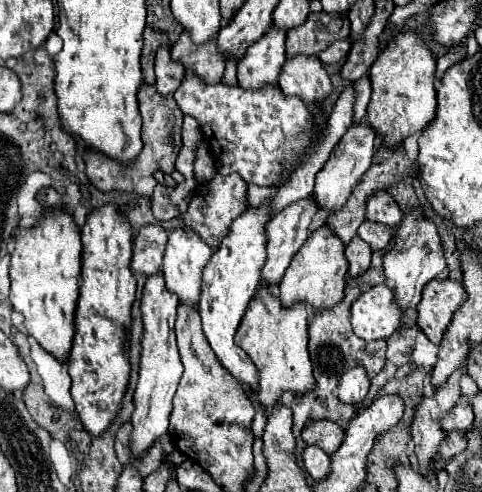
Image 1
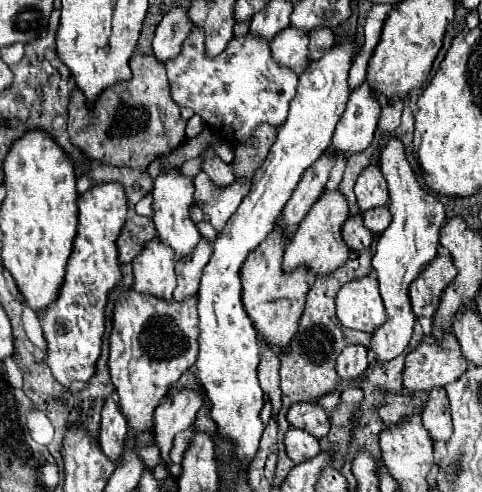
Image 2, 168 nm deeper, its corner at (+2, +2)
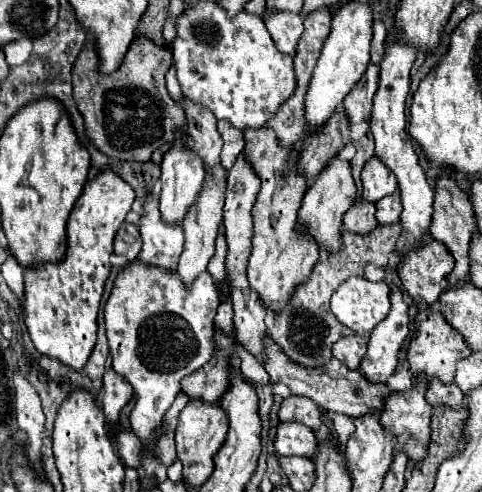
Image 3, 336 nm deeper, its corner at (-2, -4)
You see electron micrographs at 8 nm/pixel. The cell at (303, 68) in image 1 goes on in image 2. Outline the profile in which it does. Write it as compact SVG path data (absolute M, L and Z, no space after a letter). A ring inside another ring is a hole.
M292 27L284 29L270 43L270 49L272 59L282 67L292 69L294 73L304 73L304 69L308 69L308 65L312 63L308 51L308 35L304 31L296 31Z

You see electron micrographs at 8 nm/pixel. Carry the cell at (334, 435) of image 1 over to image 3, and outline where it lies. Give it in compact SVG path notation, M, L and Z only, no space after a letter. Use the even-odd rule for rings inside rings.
M290 395L288 399L284 399L278 409L278 417L280 417L280 421L304 423L312 431L318 431L322 425L320 409L316 407L316 403L312 403L312 399L308 399L308 397L300 397L300 395Z

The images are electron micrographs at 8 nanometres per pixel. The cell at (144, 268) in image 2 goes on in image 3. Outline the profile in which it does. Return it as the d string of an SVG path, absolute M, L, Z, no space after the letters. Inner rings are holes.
M148 193L142 203L138 229L142 235L142 251L138 261L164 269L176 269L184 245L184 231L180 225L166 225L162 221L158 197L154 193Z

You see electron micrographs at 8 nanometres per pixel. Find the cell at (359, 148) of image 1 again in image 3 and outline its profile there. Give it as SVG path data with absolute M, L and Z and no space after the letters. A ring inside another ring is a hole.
M370 63L366 73L360 77L360 83L344 99L344 111L352 123L368 119L372 113L372 99L378 87L378 65Z

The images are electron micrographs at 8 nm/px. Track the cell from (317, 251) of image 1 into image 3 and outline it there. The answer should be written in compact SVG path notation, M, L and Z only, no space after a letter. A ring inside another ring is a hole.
M338 155L320 171L320 175L314 179L312 187L308 187L302 207L298 211L298 217L302 223L306 223L306 229L316 239L318 245L324 245L326 251L340 249L340 229L342 229L342 215L352 207L356 201L356 185L350 171L350 161L342 161Z

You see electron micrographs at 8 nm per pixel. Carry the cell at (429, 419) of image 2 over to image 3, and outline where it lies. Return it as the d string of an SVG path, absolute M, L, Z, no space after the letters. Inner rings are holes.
M428 379L426 399L430 405L448 405L448 407L462 407L464 393L458 389L456 383L440 383L440 379Z

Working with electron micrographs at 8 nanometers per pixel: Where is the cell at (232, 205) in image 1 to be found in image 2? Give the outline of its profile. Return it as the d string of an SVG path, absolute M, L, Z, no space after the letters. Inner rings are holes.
M206 149L204 151L204 165L202 165L204 173L212 179L212 183L216 187L228 187L230 183L234 183L236 179L232 177L232 167L222 163L212 149Z

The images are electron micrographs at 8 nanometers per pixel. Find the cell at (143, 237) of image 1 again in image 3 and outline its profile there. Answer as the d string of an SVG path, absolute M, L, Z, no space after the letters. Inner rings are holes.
M122 223L114 237L114 253L124 255L128 261L134 261L140 253L140 247L142 247L142 239L138 227L130 223Z

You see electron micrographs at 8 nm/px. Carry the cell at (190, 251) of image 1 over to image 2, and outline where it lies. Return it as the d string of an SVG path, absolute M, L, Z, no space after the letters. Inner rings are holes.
M168 171L166 175L160 175L154 181L154 225L158 229L160 241L164 241L168 247L172 247L176 261L192 255L192 249L200 241L200 233L190 219L190 205L194 203L194 181L192 177L180 175L180 171Z

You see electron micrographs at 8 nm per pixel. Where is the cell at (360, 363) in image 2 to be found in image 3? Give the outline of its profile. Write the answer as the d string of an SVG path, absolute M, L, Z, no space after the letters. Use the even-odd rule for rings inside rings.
M348 335L344 339L338 339L332 347L332 355L336 359L340 359L348 369L358 369L364 351L368 345L368 337L366 335Z

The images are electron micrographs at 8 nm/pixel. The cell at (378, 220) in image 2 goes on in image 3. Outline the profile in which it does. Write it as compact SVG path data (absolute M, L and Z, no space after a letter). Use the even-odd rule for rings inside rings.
M394 191L392 195L386 195L384 199L380 199L376 203L376 219L380 225L386 225L386 223L398 223L400 221L400 191Z

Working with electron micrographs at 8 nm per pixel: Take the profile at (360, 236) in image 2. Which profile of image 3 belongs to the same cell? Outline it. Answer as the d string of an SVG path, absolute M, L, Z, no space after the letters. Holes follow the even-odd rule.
M358 199L346 213L344 213L344 229L350 233L358 233L358 235L366 235L370 233L378 223L376 223L376 205L366 201L366 199Z

